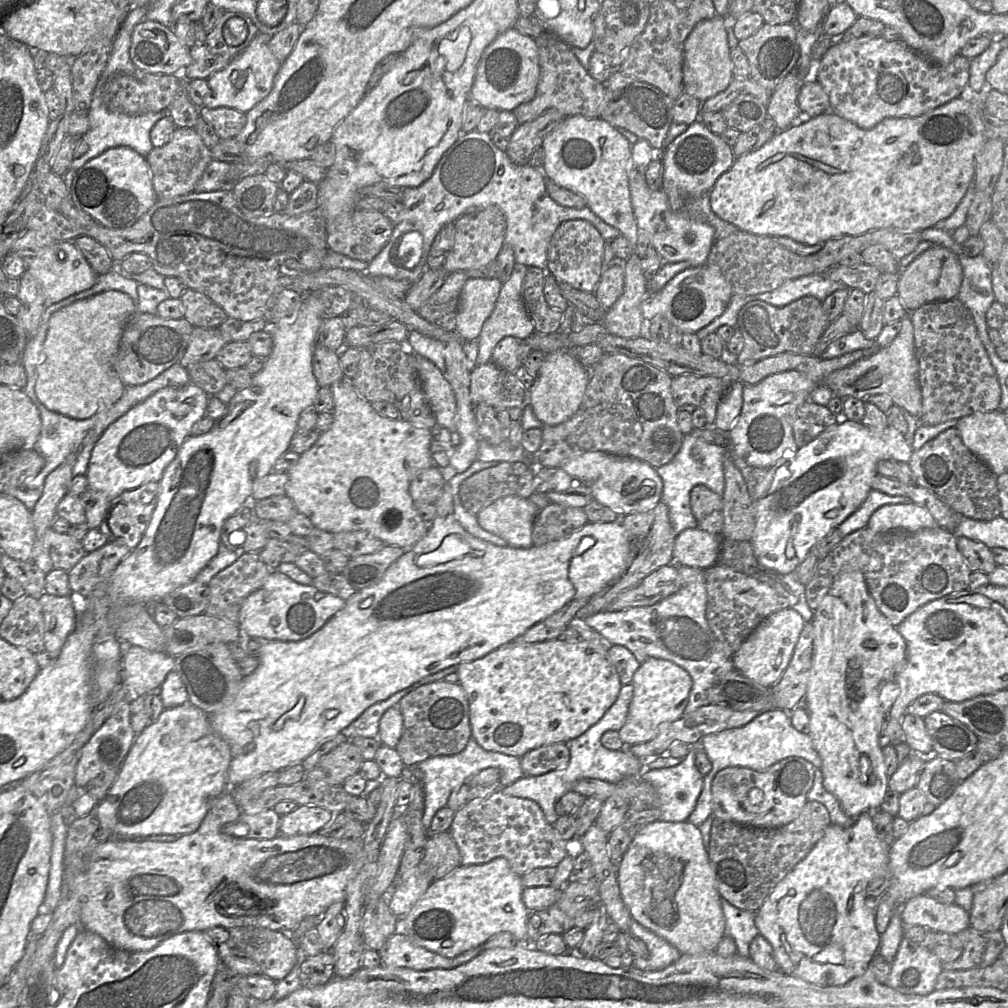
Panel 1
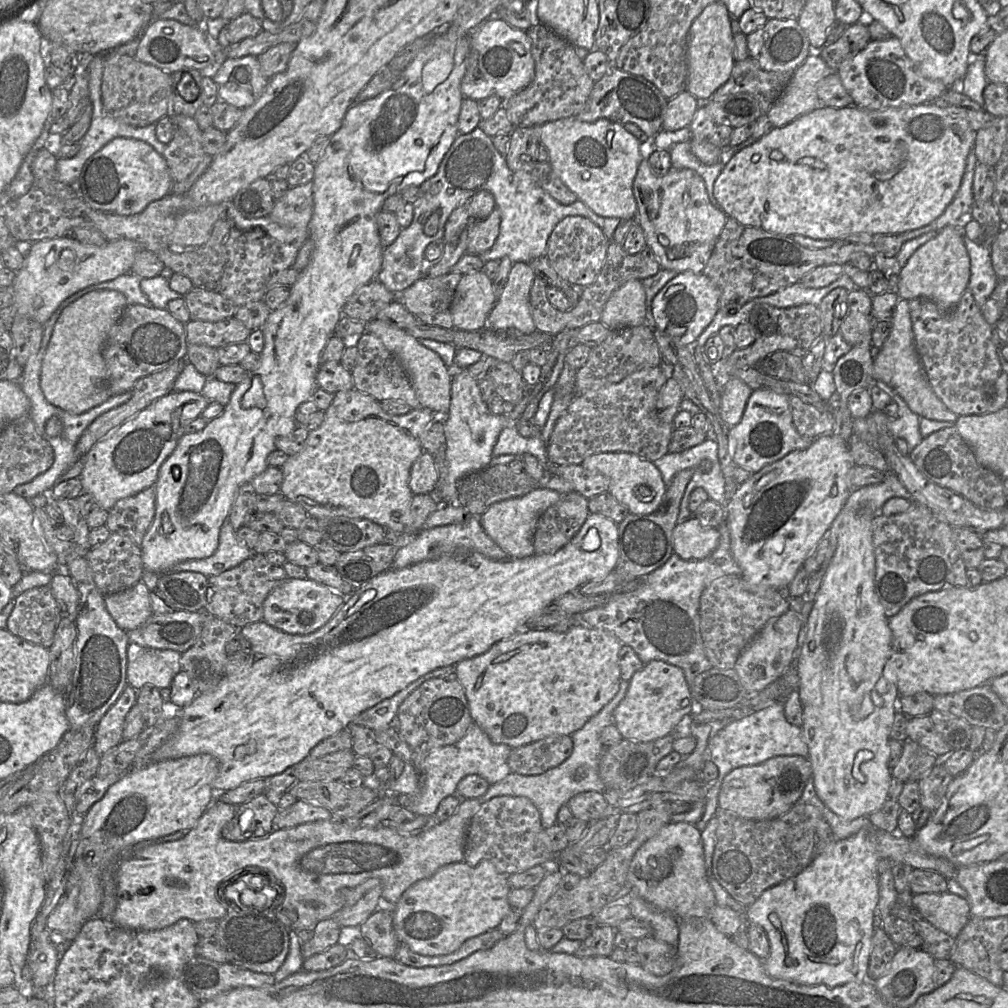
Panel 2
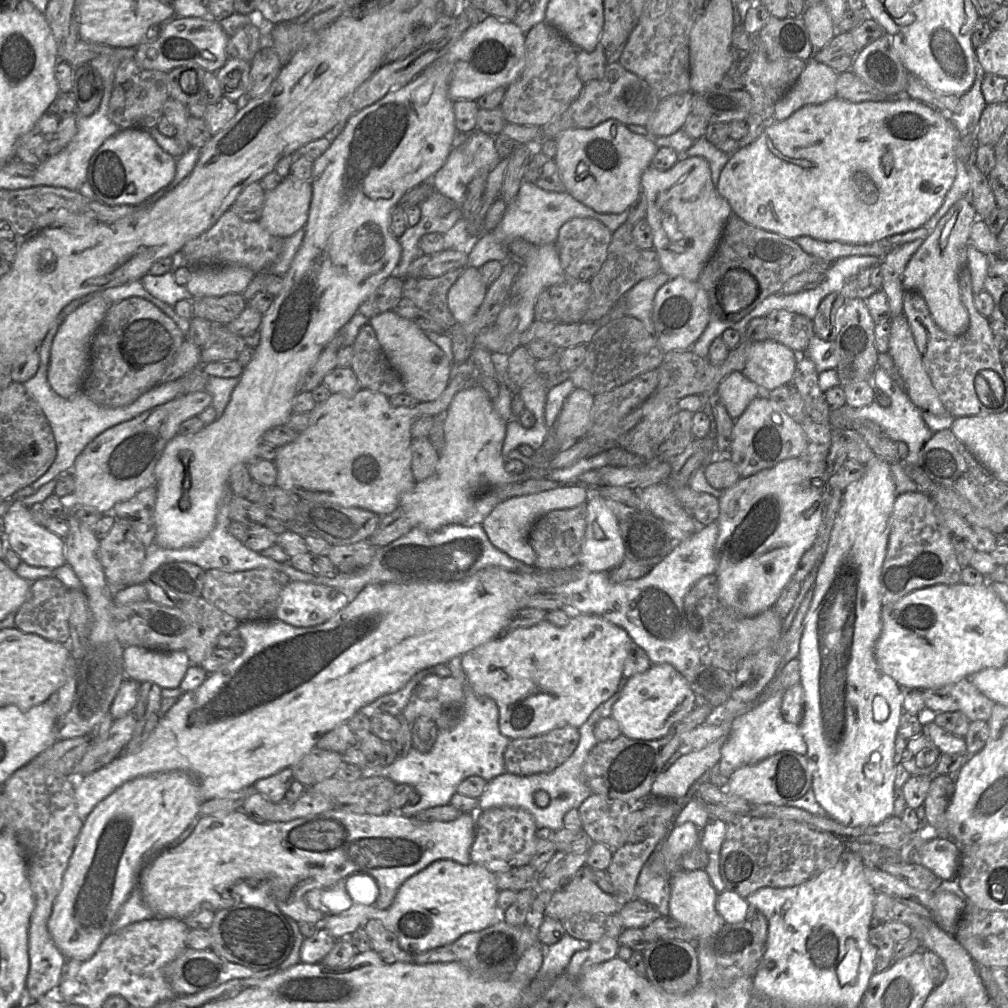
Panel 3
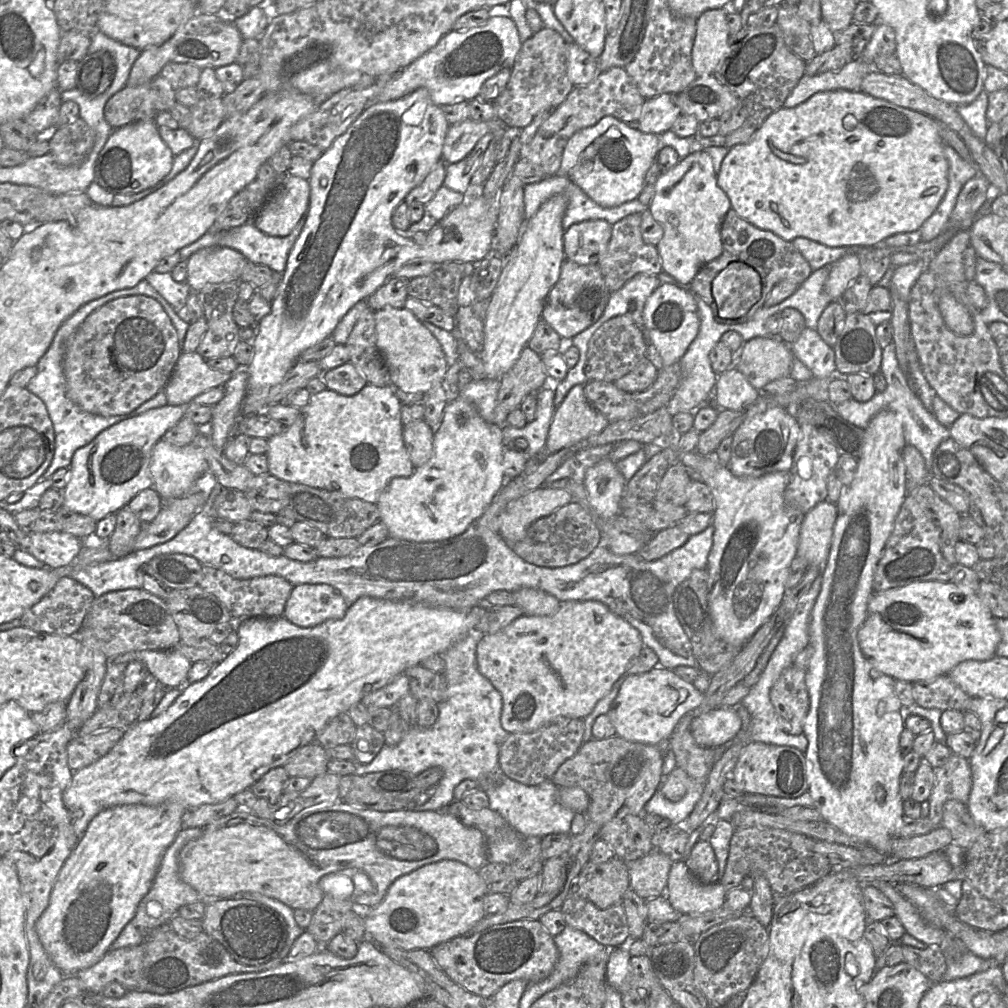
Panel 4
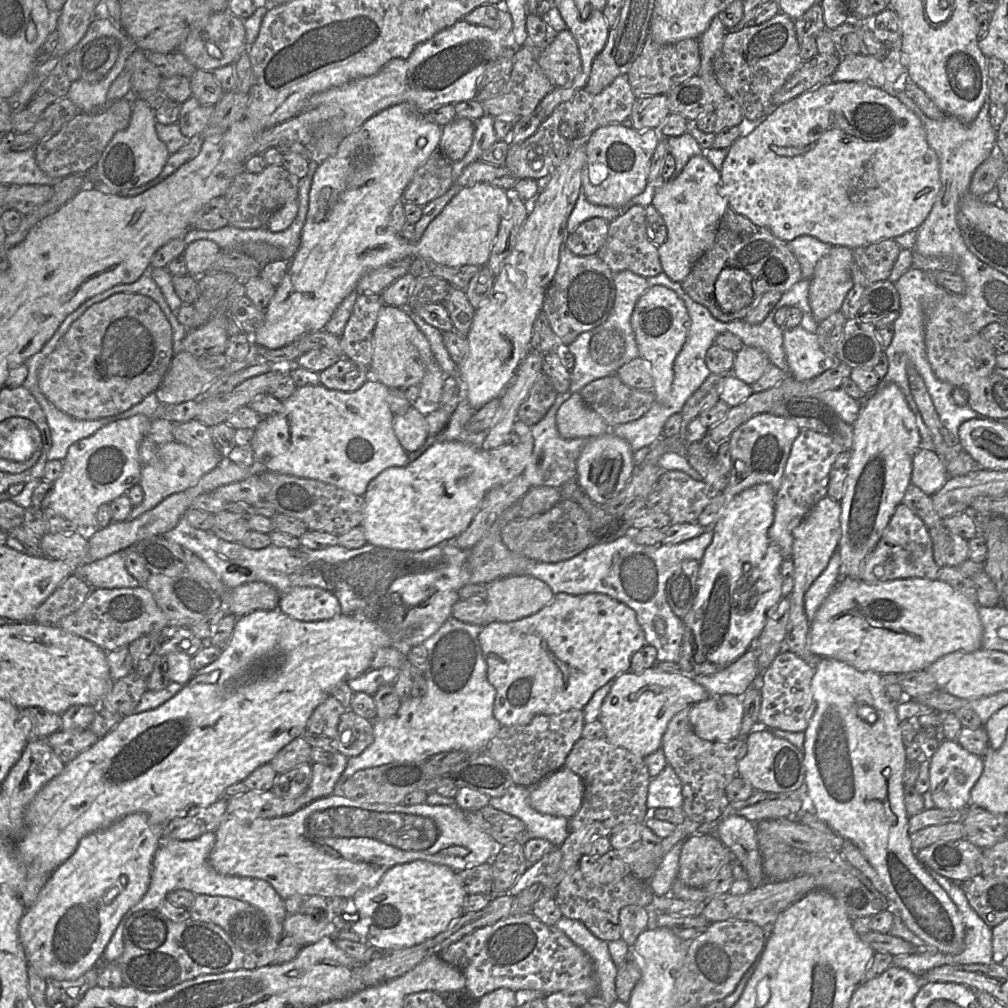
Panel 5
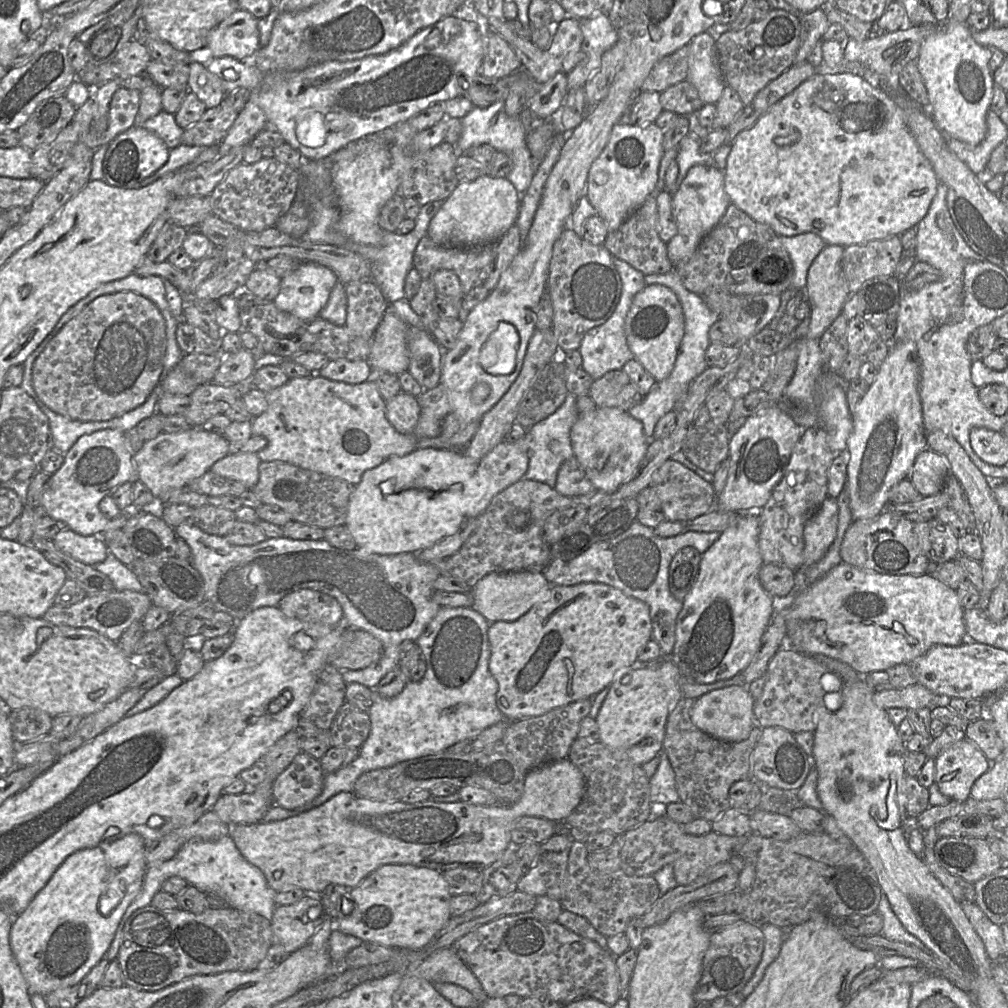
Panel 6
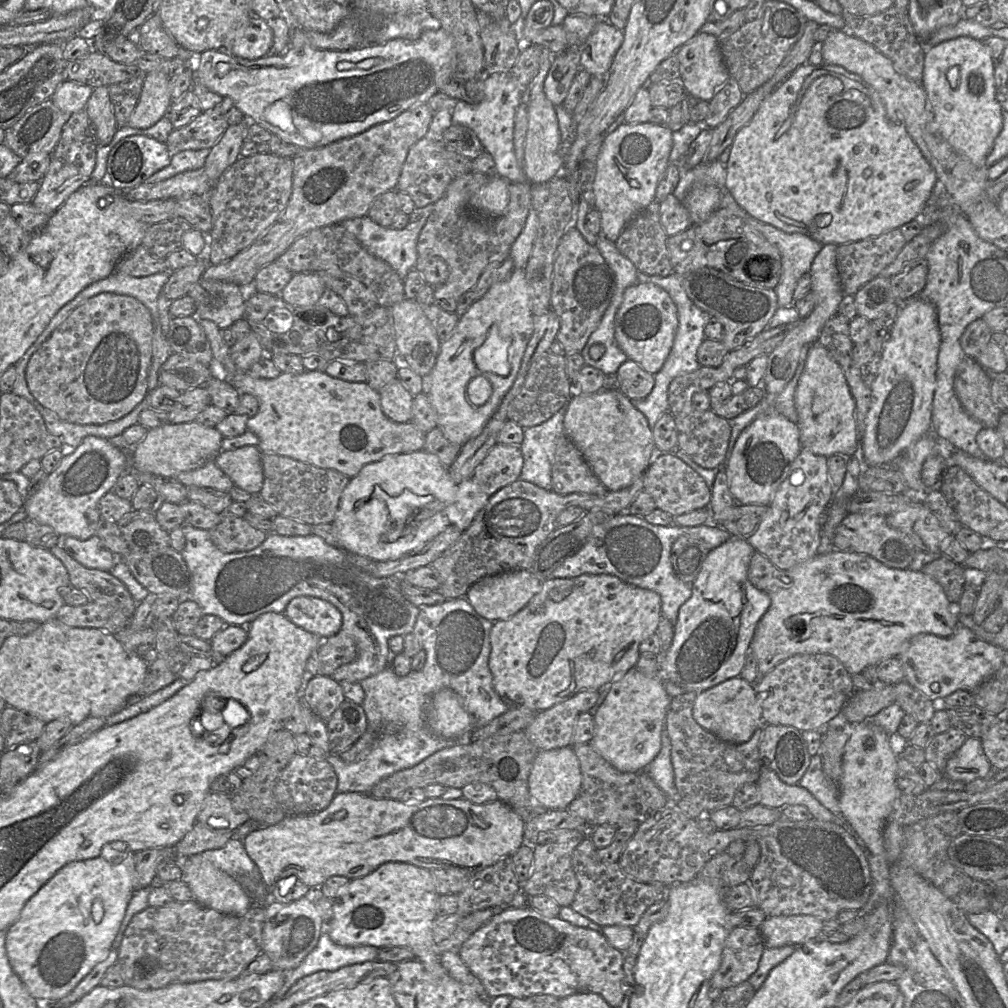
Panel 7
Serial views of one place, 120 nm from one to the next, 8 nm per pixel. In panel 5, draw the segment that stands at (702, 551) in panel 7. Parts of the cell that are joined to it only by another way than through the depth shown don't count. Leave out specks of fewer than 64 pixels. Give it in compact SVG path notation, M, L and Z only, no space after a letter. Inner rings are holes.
M684 560L666 583L666 600L681 620L691 610L697 595L700 562Z

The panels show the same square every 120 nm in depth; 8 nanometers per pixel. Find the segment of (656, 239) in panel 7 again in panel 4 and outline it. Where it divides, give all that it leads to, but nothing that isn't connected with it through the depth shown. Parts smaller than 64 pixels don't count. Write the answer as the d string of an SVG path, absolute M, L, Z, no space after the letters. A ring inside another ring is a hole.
M634 213L612 225L612 234L607 250L597 263L610 293L622 288L637 274L658 275L662 271L657 247L643 241L641 220L641 214Z

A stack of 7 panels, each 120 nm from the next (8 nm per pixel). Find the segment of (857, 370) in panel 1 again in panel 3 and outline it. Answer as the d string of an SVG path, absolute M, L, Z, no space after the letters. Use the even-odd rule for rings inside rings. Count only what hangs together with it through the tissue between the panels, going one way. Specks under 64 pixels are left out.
M904 314L891 319L887 353L904 380L904 391L915 406L934 415L950 415L924 368L922 356Z

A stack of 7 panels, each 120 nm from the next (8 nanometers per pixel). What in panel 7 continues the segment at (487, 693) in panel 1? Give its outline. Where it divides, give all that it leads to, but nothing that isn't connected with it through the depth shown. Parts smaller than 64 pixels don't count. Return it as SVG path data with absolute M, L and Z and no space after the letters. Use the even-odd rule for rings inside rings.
M583 574L574 578L551 577L543 582L541 591L517 614L508 620L493 622L490 631L491 652L489 656L489 668L493 675L493 687L509 708L528 708L534 712L547 710L570 699L581 691L597 691L606 683L612 684L613 678L618 672L627 672L636 666L641 655L639 651L640 644L656 633L661 617L661 597L657 592L630 585L616 576L609 574Z

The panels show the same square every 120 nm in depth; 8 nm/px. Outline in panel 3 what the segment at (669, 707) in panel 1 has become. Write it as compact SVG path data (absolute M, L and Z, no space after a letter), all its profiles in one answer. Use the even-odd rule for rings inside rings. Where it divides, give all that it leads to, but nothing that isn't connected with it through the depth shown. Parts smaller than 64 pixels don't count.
M652 664L647 671L627 679L621 696L612 706L611 717L619 723L622 734L629 738L659 739L696 707L695 699L686 678L674 666Z

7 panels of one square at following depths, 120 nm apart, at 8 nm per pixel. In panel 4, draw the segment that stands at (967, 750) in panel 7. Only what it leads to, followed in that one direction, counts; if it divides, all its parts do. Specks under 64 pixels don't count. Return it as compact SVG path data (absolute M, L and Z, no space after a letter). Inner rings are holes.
M952 753L940 767L933 768L935 783L929 801L928 818L934 826L941 826L943 806L954 799L967 802L972 788L972 774L969 759Z

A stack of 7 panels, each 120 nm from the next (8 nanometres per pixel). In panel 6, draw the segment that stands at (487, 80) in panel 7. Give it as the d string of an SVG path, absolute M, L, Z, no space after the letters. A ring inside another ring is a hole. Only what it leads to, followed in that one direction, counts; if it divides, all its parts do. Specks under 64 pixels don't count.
M498 100L487 108L473 107L473 109L461 119L462 134L454 145L457 156L464 154L469 148L479 144L489 144L498 152L507 154L512 161L512 168L507 179L513 184L519 194L524 194L530 186L537 163L531 156L526 145L526 131L523 128L519 116L510 117L506 114L505 100Z

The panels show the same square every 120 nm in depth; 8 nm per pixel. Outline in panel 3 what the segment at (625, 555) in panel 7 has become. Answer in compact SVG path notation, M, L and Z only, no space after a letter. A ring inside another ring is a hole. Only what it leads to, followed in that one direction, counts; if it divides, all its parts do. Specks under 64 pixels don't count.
M717 521L710 523L709 525L703 527L703 529L689 535L684 541L677 543L672 551L657 565L655 565L651 571L649 571L646 575L639 579L635 580L628 580L621 583L616 583L611 581L609 572L590 572L585 570L576 571L576 577L573 579L569 579L569 574L567 574L567 579L562 582L561 584L555 586L548 592L552 592L556 594L560 599L563 601L565 608L570 610L572 613L579 613L579 614L588 614L588 615L597 615L602 617L603 619L623 628L631 637L634 644L641 647L646 651L649 656L650 661L652 664L661 664L661 663L669 663L674 666L681 674L686 671L690 671L691 669L695 669L702 665L700 661L699 654L697 650L694 648L690 636L689 636L689 628L685 616L684 611L684 599L691 587L703 576L708 574L715 574L718 562L715 556L715 544L719 534L719 525Z

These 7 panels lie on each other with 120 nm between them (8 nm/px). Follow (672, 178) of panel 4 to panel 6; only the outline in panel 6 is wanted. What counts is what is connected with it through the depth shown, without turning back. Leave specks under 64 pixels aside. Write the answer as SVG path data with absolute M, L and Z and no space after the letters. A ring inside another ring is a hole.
M695 165L688 170L679 189L672 195L677 233L666 245L667 255L673 268L678 262L688 259L695 252L701 240L718 223L731 203L724 191L723 181L723 171L717 166Z

